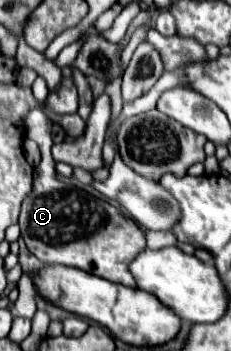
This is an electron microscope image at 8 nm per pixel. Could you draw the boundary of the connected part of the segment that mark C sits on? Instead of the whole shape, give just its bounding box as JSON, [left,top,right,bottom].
[20,111,146,287]

